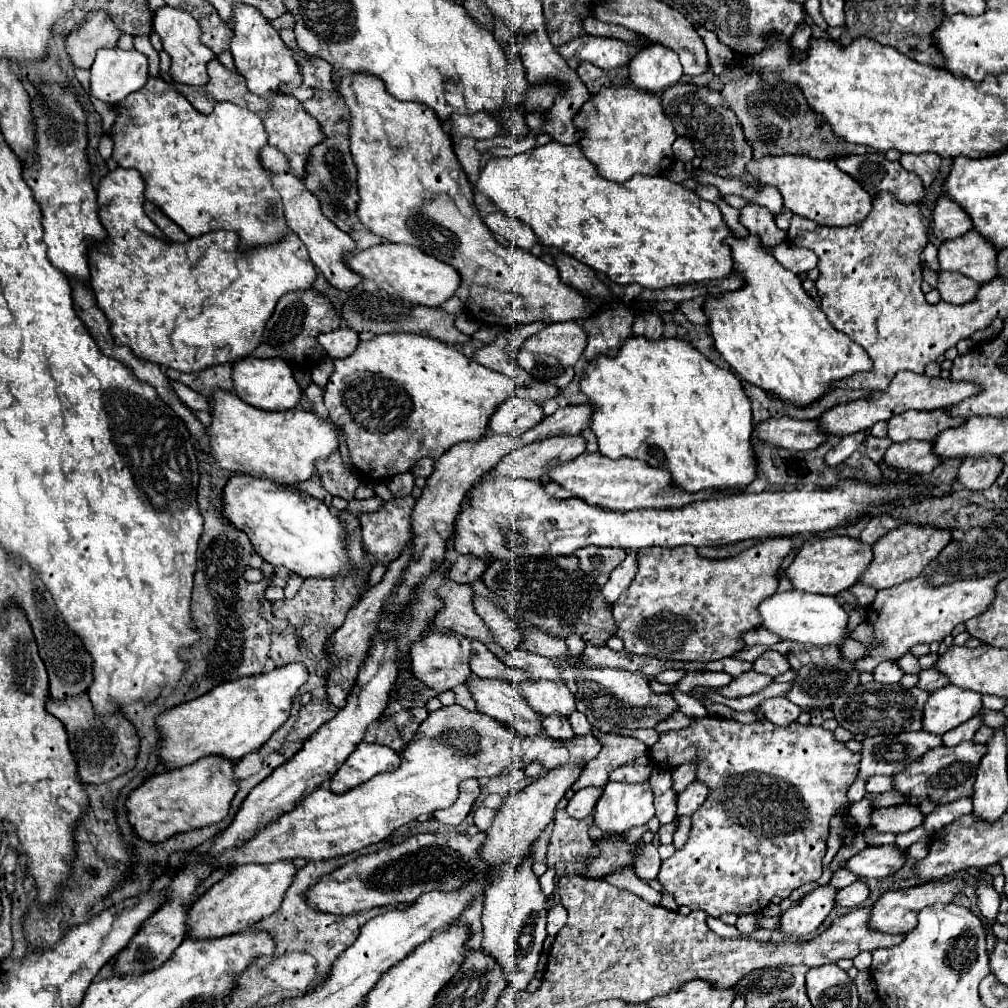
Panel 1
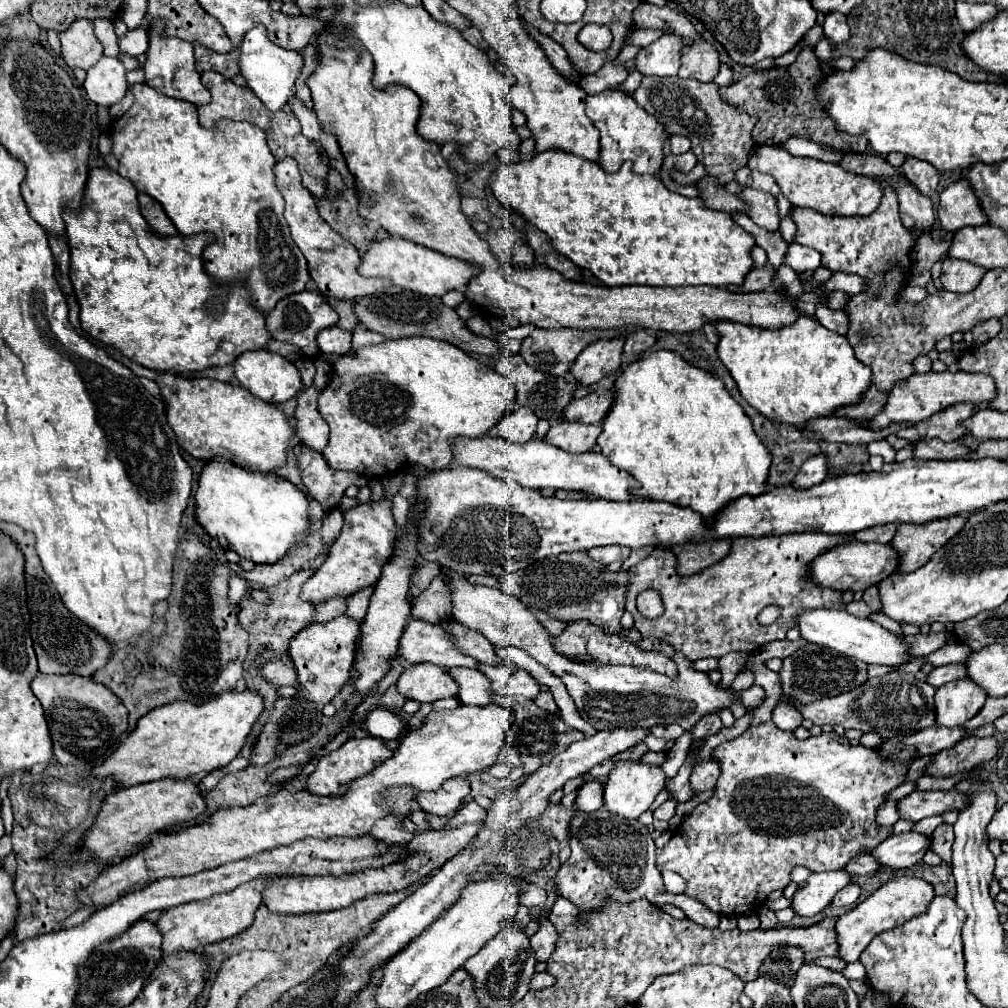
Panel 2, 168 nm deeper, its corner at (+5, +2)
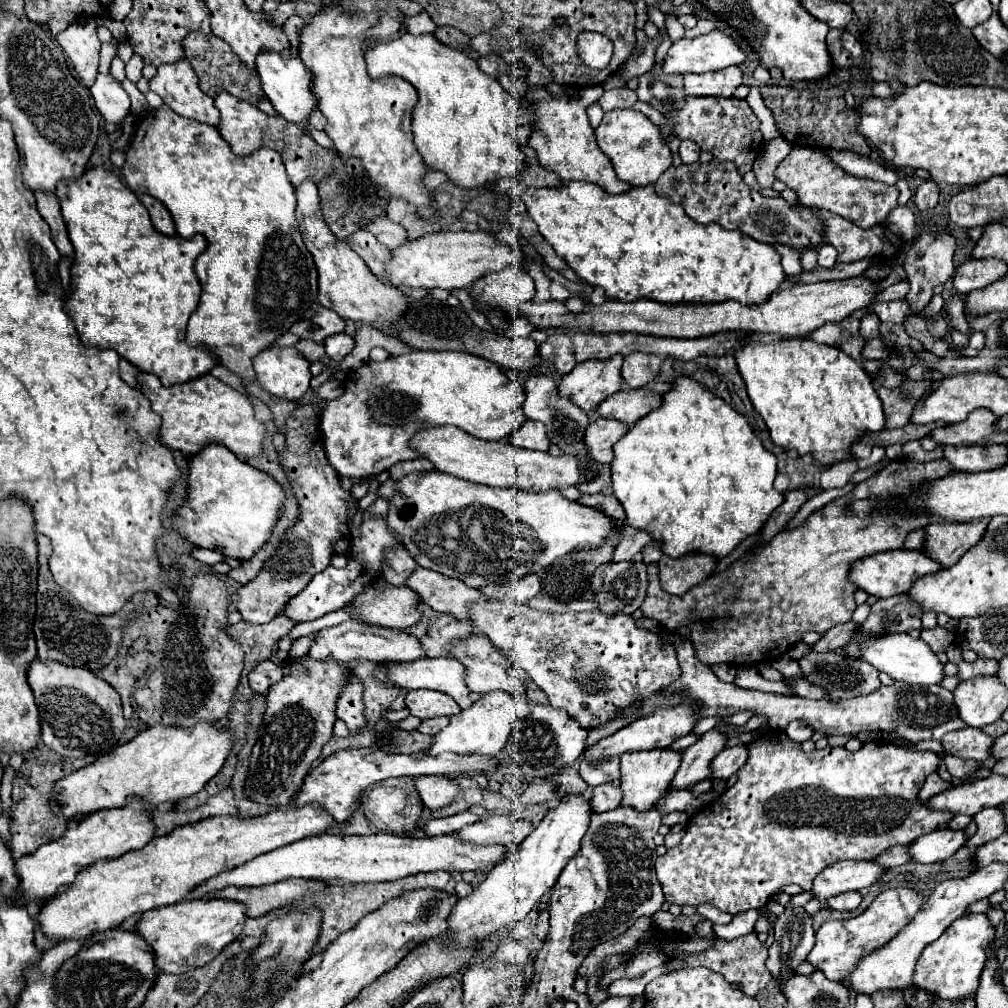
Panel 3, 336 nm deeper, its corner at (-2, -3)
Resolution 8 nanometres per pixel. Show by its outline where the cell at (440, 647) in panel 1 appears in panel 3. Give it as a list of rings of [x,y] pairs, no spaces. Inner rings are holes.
[[[416,689],[406,695],[406,707],[410,709],[412,715],[426,719],[426,717],[436,717],[436,715],[456,715],[460,713],[458,703],[444,693],[432,691],[432,689]]]

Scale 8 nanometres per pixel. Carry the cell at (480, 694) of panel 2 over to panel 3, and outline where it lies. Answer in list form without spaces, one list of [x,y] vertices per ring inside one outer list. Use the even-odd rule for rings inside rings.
[[[424,657],[424,659],[418,659],[418,661],[412,661],[412,663],[392,663],[392,665],[382,665],[376,673],[376,677],[380,681],[386,681],[386,683],[392,683],[392,685],[398,685],[398,687],[404,687],[404,689],[434,689],[434,691],[442,691],[442,693],[448,693],[450,697],[456,699],[456,703],[462,707],[462,709],[468,709],[472,705],[472,699],[470,699],[470,691],[464,683],[464,667],[460,661],[456,659],[446,659],[446,657],[440,657],[440,659],[430,659],[430,657]]]

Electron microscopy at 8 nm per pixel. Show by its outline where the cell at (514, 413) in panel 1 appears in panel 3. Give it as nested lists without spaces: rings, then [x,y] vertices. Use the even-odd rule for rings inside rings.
[[[526,419],[516,433],[512,435],[512,443],[516,447],[524,447],[524,449],[534,449],[534,451],[548,451],[548,435],[546,435],[546,427],[544,423],[536,423],[532,419]]]

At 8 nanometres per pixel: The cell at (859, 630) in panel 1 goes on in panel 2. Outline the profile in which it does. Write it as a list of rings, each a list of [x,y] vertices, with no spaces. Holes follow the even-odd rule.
[[[947,630],[943,632],[929,632],[929,634],[915,634],[911,638],[905,638],[905,642],[909,642],[909,646],[913,646],[913,654],[915,656],[927,656],[935,650],[939,650],[945,642],[947,642]]]

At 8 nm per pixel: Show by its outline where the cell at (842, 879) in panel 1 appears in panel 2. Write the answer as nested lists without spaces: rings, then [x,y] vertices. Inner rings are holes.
[[[861,854],[861,856],[849,860],[849,864],[845,866],[845,872],[851,874],[853,878],[857,878],[857,876],[863,876],[863,874],[871,874],[871,872],[875,872],[879,866],[881,866],[881,864],[873,858],[873,854]]]

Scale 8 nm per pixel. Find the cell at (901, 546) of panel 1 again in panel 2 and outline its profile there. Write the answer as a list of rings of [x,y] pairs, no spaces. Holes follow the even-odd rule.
[[[951,516],[925,524],[901,524],[891,546],[901,554],[899,572],[913,572],[929,562],[929,558],[947,544],[965,526],[967,516]]]

